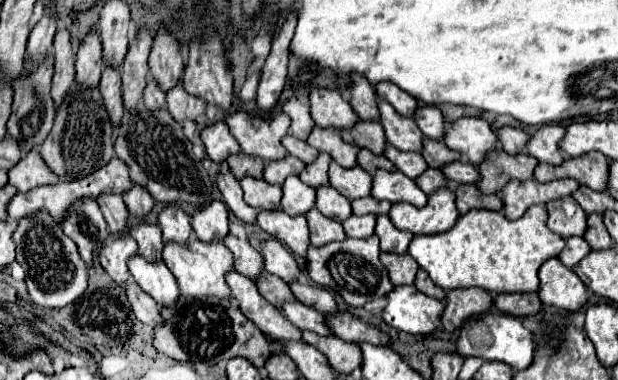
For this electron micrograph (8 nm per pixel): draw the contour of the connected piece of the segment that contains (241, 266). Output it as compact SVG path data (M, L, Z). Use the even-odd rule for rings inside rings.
M228 234L224 238L224 244L234 254L234 270L236 272L254 280L264 270L264 260L262 260L260 252L254 250L248 240L240 240L240 238Z

